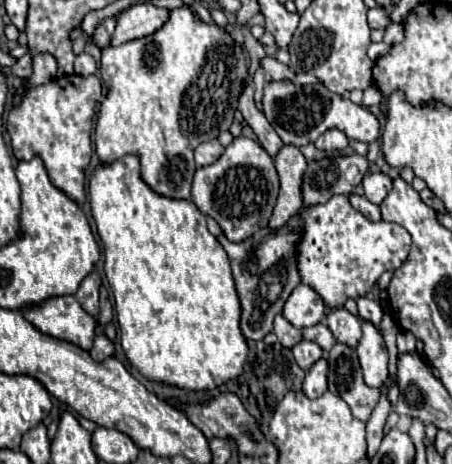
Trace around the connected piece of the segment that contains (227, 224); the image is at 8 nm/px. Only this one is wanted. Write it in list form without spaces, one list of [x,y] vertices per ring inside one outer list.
[[[239,136],[225,148],[223,156],[215,164],[203,166],[195,172],[191,200],[203,214],[211,216],[223,228],[231,242],[241,242],[269,222],[277,192],[279,176],[273,158],[261,150],[259,142]]]

